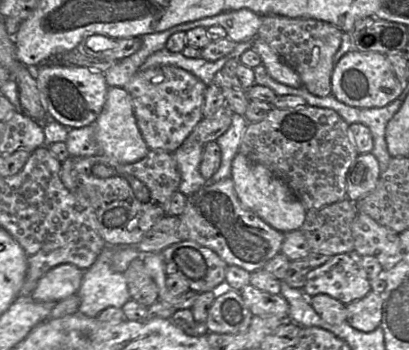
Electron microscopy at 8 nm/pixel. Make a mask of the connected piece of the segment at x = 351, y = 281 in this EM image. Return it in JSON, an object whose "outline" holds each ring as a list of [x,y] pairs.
{"outline":[[[353,250],[331,256],[323,265],[312,268],[306,276],[302,291],[307,297],[325,294],[347,305],[365,297],[371,291],[371,287],[367,274],[361,265],[361,256]]]}

